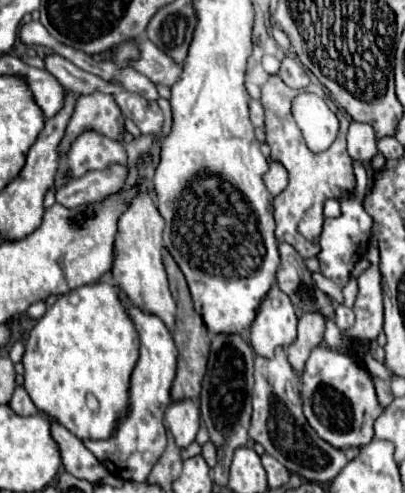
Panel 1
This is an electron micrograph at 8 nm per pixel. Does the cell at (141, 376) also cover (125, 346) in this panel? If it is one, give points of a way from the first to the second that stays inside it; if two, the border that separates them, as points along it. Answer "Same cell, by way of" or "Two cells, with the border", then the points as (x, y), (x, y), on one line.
Two cells, with the border (118, 426), (119, 422), (130, 412), (131, 376), (139, 359), (140, 348), (138, 332), (134, 322), (130, 319), (128, 312), (119, 300), (119, 292)

